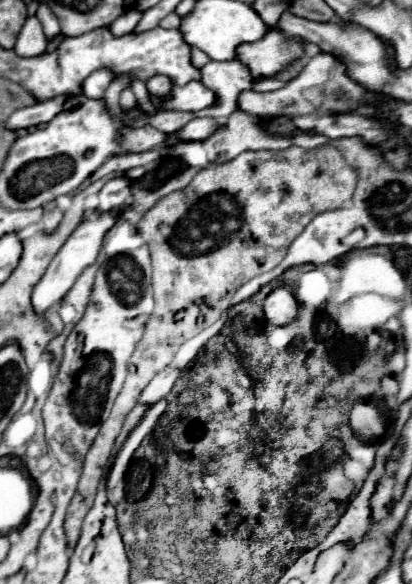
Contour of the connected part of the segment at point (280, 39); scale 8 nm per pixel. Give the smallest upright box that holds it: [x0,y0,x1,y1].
[237,29,303,79]

